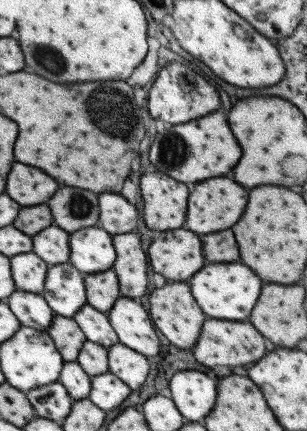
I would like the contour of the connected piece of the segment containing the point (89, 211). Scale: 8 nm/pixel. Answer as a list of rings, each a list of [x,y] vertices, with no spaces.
[[[62,187],[52,195],[52,199],[46,201],[46,205],[50,207],[54,223],[66,233],[72,233],[96,225],[98,219],[96,197],[97,195],[90,191]]]

